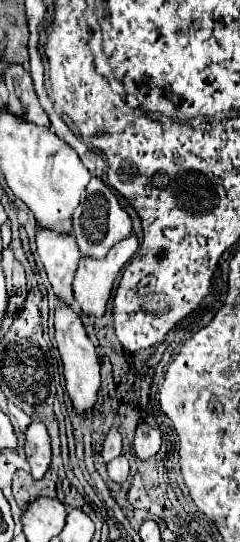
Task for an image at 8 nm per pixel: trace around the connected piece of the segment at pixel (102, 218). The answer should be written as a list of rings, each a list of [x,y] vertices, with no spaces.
[[[68,138],[66,142],[70,147],[72,147],[80,160],[84,162],[84,166],[90,170],[92,174],[92,180],[86,188],[86,194],[84,194],[84,200],[78,204],[78,208],[74,210],[72,214],[72,228],[74,228],[74,236],[78,240],[78,248],[82,252],[82,256],[90,256],[90,258],[96,258],[96,260],[102,260],[110,248],[114,244],[118,244],[120,240],[126,240],[130,234],[132,234],[132,220],[130,216],[126,214],[126,210],[120,206],[118,198],[112,194],[112,190],[108,186],[104,186],[102,182],[102,174],[106,170],[106,160],[92,152],[92,150],[82,142],[82,140],[72,140]]]

